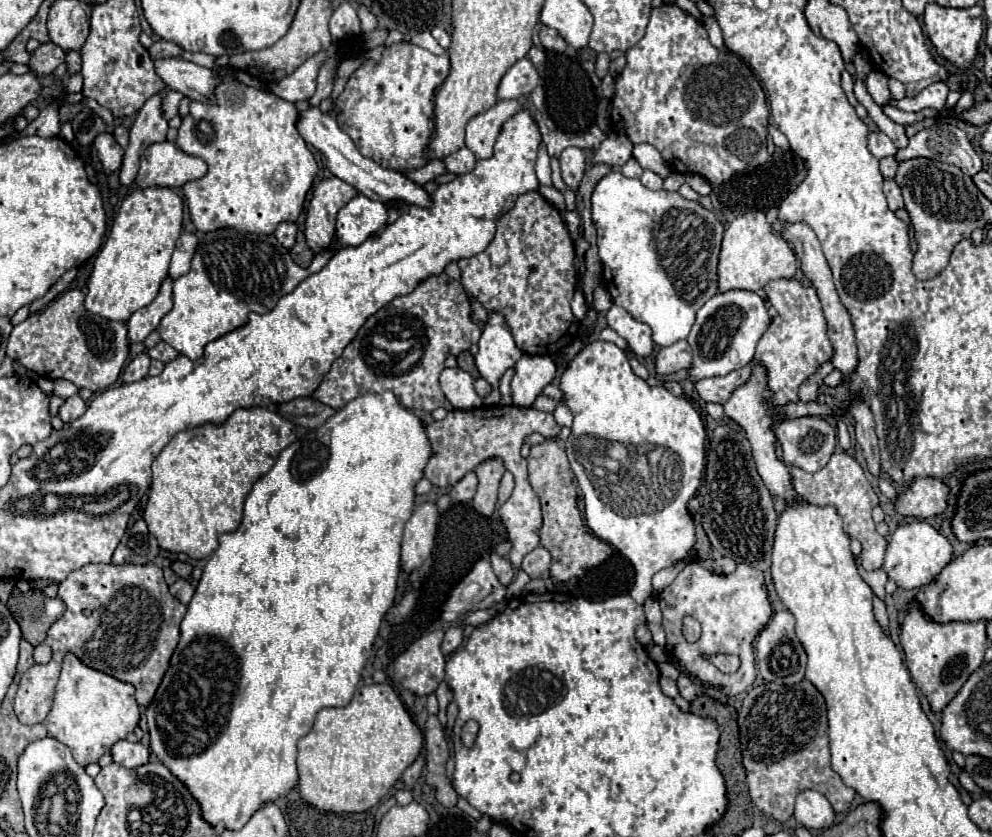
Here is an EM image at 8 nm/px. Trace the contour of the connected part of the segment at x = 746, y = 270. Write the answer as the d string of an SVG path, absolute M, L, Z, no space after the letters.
M749 212L735 218L725 234L719 254L719 292L729 290L761 290L767 282L777 278L793 278L797 272L797 258L789 248L785 238L777 238L771 232L771 226L765 220L763 212Z

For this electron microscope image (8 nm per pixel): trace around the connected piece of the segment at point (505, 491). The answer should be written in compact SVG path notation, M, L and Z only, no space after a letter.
M505 472L503 478L501 478L499 490L498 490L498 505L503 505L503 502L507 501L509 494L513 492L513 474L511 472Z

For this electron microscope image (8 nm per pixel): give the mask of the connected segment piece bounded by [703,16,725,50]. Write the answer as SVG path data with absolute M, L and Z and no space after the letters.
M705 16L705 18L703 18L703 26L707 31L711 44L717 46L719 50L725 50L721 28L719 27L716 18L713 18L713 16Z

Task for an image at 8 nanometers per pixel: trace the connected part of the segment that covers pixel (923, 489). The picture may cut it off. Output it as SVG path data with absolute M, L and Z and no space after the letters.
M917 478L905 492L899 494L895 510L905 516L929 518L943 514L947 508L949 486L937 478Z

